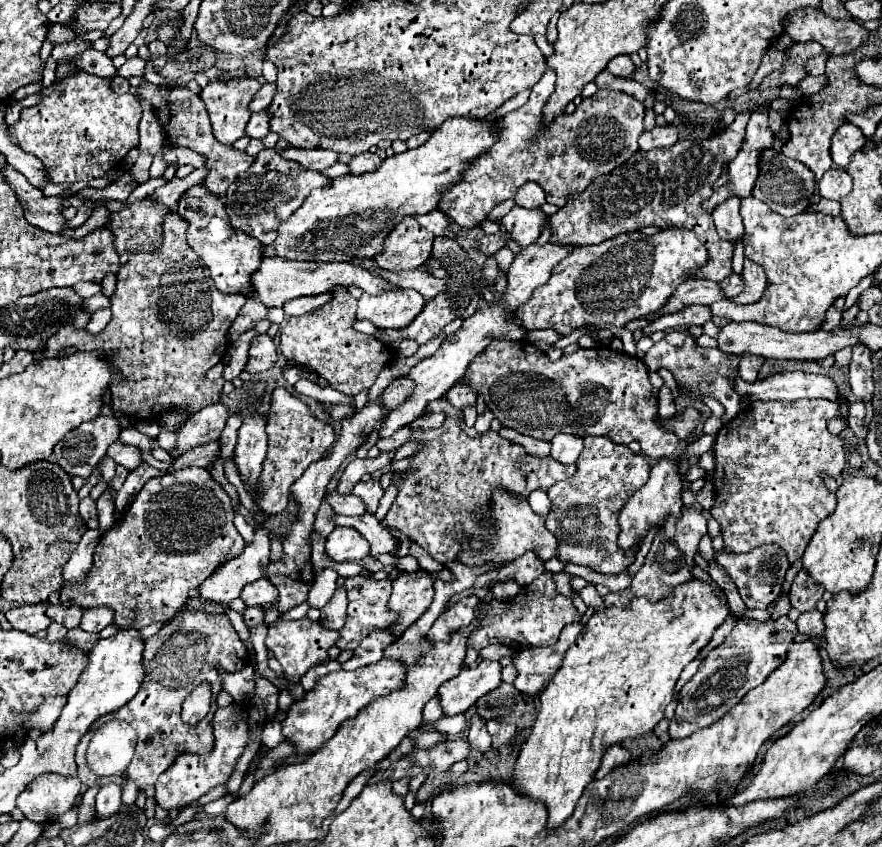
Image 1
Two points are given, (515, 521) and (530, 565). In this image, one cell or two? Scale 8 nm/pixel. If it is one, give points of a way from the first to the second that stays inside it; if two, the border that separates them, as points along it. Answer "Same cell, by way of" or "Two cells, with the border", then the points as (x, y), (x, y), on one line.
Two cells, with the border (498, 567), (515, 561), (528, 551), (536, 552), (538, 557), (545, 562)

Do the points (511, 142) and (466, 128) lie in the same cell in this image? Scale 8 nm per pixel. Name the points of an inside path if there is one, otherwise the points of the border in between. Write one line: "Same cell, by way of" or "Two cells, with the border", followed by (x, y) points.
Two cells, with the border (458, 183), (462, 182), (465, 172), (483, 154), (486, 154), (486, 151), (493, 150), (493, 146), (498, 144), (503, 131), (500, 121)

